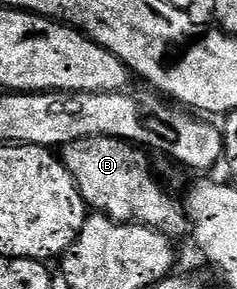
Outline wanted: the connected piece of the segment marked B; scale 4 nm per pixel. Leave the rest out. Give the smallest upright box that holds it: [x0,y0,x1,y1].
[63,137,190,239]

